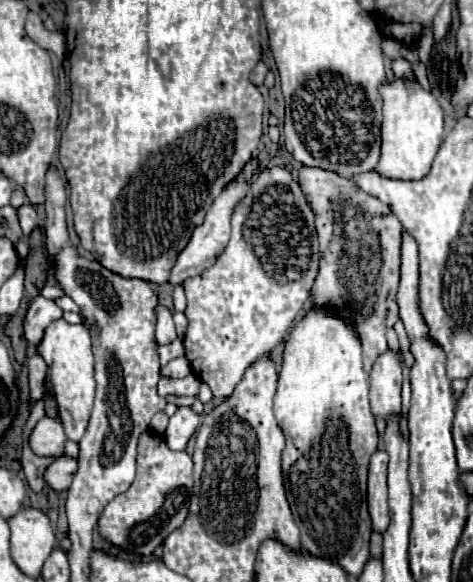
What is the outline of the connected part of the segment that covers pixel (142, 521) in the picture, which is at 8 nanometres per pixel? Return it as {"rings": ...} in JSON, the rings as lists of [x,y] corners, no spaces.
{"rings":[[[144,431],[140,435],[140,441],[138,441],[138,473],[136,473],[136,479],[132,483],[132,487],[118,495],[116,499],[112,499],[98,525],[100,525],[100,533],[116,547],[120,549],[126,549],[130,553],[138,553],[140,557],[152,557],[154,549],[174,531],[178,529],[186,515],[188,515],[188,505],[190,505],[190,487],[192,487],[192,457],[186,453],[186,451],[170,451],[164,443],[162,437],[158,435],[152,435],[148,431]]]}

